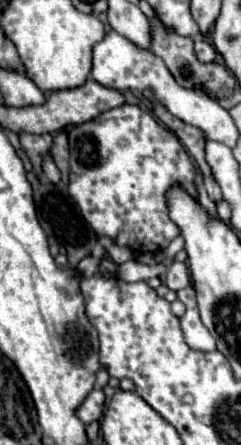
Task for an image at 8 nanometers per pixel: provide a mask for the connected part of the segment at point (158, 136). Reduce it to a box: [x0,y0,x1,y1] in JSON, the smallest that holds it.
[69,104,199,254]

